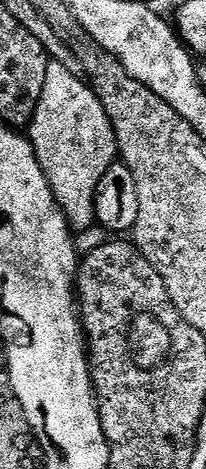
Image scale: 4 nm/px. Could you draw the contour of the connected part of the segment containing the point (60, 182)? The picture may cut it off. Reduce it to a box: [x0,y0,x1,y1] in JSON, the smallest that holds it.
[28,62,118,234]

